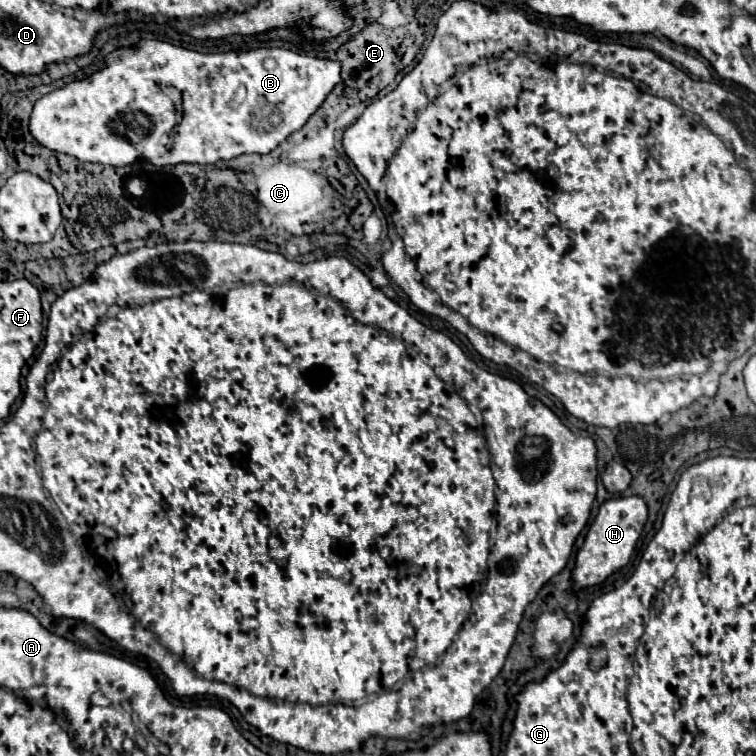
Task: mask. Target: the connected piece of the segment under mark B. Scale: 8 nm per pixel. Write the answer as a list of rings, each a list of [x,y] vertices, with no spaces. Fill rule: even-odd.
[[[139,39],[133,47],[121,47],[111,51],[105,57],[105,67],[99,69],[97,73],[83,77],[83,79],[75,79],[59,89],[53,89],[51,93],[43,95],[31,113],[31,135],[35,137],[37,143],[53,149],[53,151],[61,151],[67,155],[77,157],[79,161],[91,161],[91,163],[101,163],[101,165],[131,165],[139,159],[145,159],[153,165],[179,165],[179,163],[197,163],[197,165],[209,165],[215,163],[219,159],[233,159],[237,155],[243,153],[271,153],[281,141],[285,141],[293,131],[299,131],[307,119],[321,107],[321,103],[325,101],[325,97],[333,91],[333,87],[341,83],[341,61],[333,61],[333,59],[319,59],[319,57],[309,57],[309,55],[299,55],[295,51],[289,49],[249,49],[249,51],[239,51],[233,53],[229,51],[227,55],[221,53],[199,53],[199,51],[191,51],[185,47],[175,47],[171,43],[165,41],[157,41],[157,39]]]

